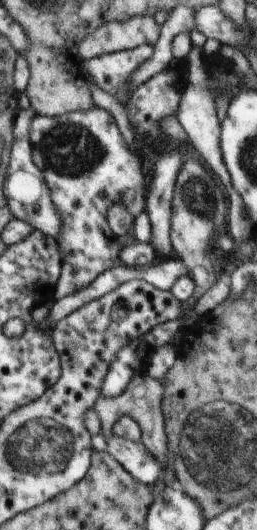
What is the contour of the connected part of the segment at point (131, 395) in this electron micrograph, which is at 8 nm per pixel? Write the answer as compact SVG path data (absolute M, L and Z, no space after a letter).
M148 374L134 375L130 379L126 388L115 397L100 397L99 401L96 402L94 409L98 413L101 420L101 425L103 426L103 434L105 438L113 432L113 426L120 420L120 417L127 416L133 418L139 425L142 436L140 438L141 443L145 445L153 457L158 461L158 464L162 468L163 474L165 474L164 469L170 462L171 458L169 456L169 448L167 446L167 434L165 432L165 418L162 416L161 404L162 404L162 392L165 391L164 385L159 379L155 379Z

